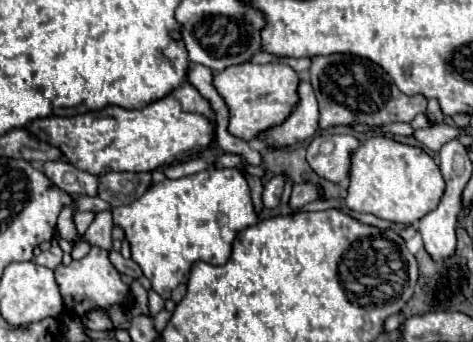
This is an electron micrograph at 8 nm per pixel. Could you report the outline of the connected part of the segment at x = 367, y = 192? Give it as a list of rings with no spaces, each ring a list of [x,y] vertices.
[[[372,136],[350,154],[350,162],[352,166],[350,166],[350,186],[348,186],[346,206],[354,212],[374,214],[382,220],[398,222],[398,224],[416,224],[424,214],[432,212],[438,206],[444,194],[444,178],[440,174],[440,168],[418,146],[400,144],[388,136]]]

